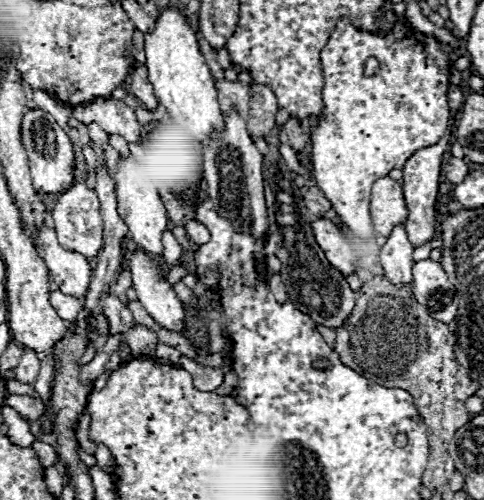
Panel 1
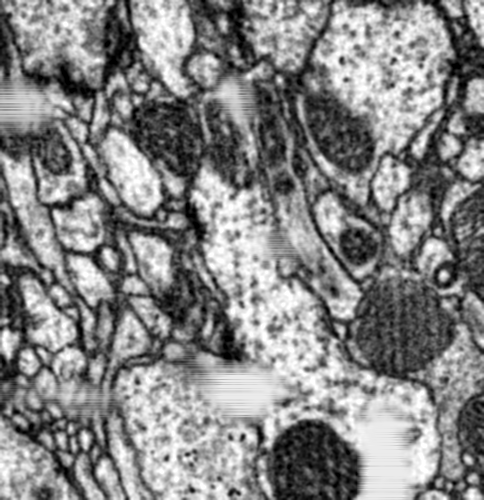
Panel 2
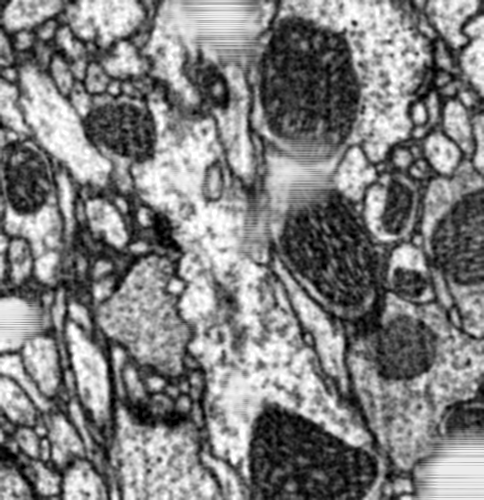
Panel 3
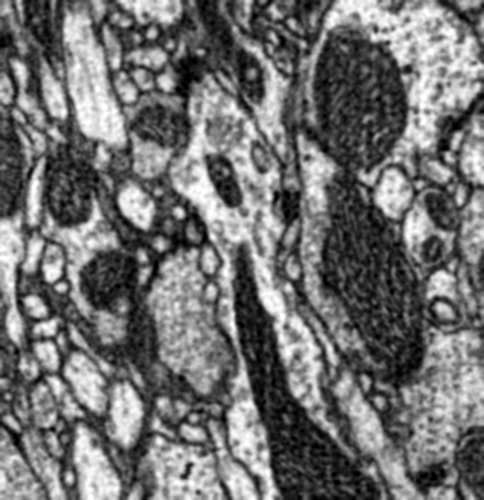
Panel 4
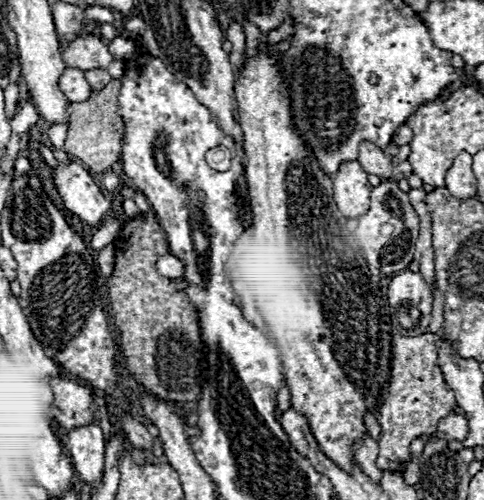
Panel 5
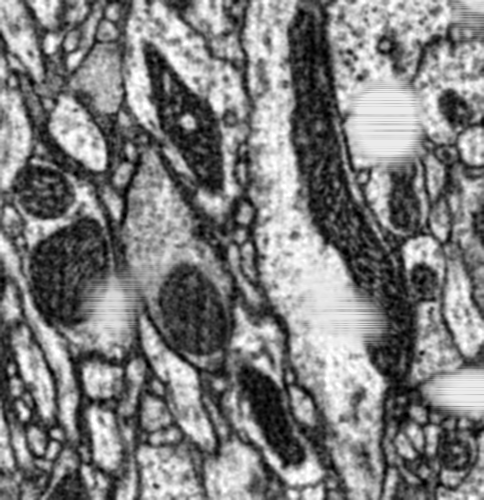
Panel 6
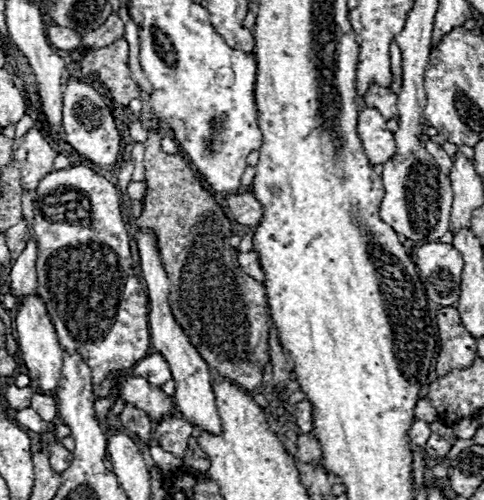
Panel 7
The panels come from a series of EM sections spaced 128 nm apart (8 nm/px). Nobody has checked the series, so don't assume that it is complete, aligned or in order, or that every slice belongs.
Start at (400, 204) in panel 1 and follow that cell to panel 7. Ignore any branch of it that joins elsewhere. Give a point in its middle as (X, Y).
(379, 143)

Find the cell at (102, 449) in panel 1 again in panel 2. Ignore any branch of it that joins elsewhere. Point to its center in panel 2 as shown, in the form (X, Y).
(131, 340)

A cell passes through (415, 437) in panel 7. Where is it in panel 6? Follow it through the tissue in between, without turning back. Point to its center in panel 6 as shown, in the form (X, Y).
(403, 444)

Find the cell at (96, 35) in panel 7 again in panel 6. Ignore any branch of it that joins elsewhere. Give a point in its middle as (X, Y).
(108, 31)

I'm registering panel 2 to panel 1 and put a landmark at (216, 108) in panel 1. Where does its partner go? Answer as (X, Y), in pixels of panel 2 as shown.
(217, 98)

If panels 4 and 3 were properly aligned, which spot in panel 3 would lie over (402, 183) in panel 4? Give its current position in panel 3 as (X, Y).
(358, 159)

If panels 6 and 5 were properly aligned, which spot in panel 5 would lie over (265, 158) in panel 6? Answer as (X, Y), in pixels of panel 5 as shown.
(253, 197)

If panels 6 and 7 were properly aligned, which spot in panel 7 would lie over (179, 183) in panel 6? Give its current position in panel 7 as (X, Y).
(196, 187)

